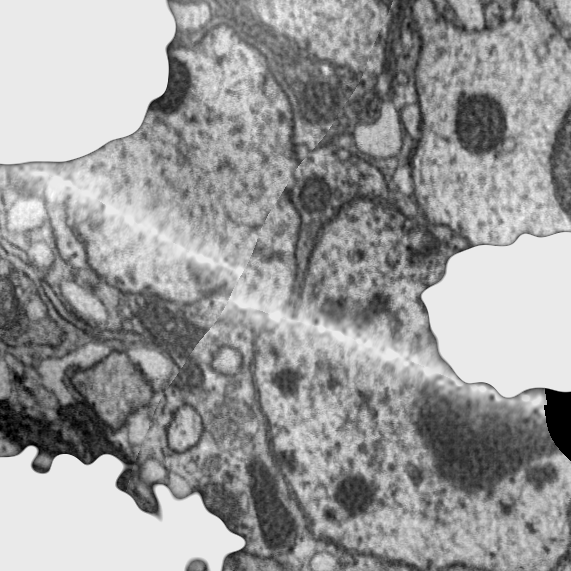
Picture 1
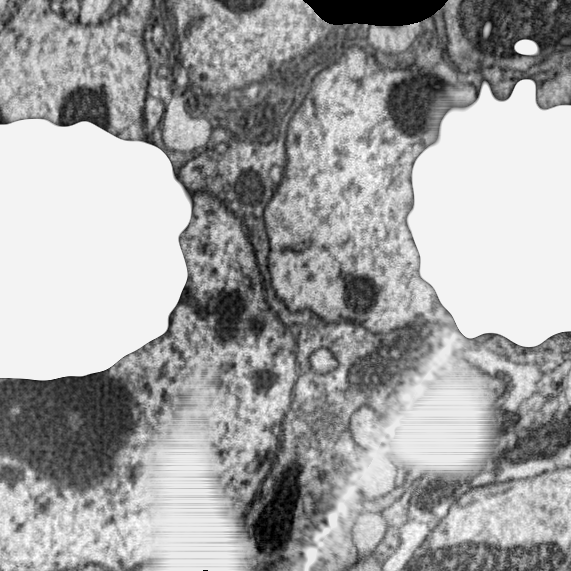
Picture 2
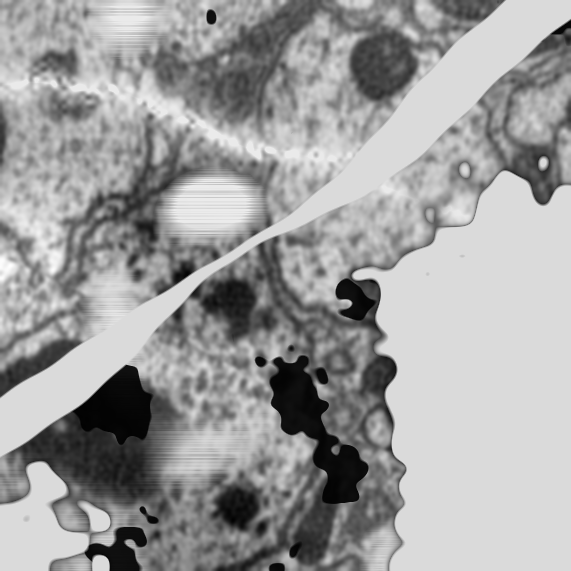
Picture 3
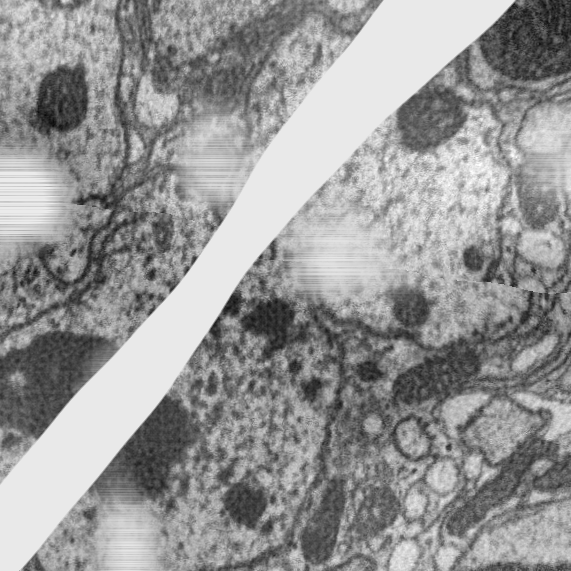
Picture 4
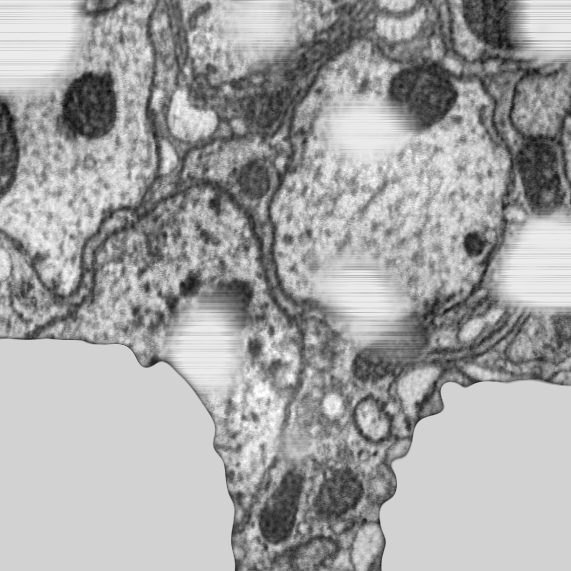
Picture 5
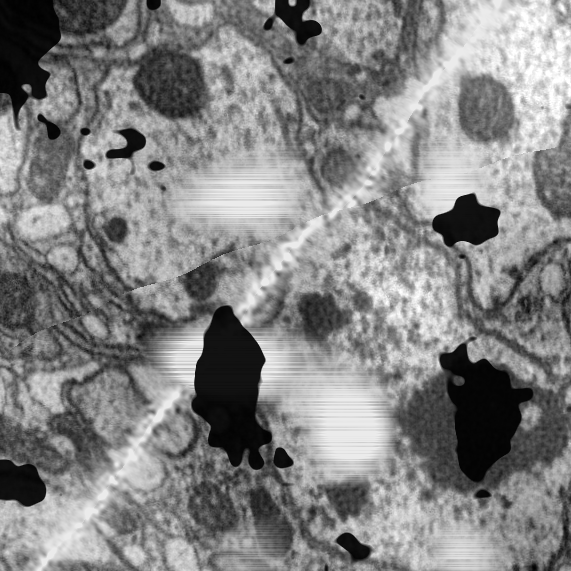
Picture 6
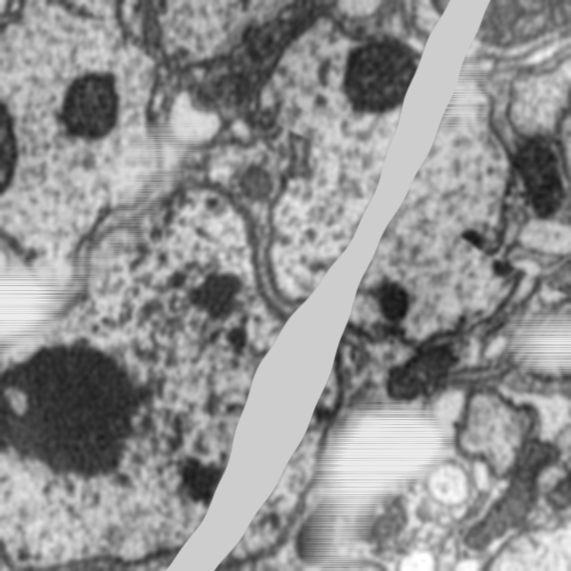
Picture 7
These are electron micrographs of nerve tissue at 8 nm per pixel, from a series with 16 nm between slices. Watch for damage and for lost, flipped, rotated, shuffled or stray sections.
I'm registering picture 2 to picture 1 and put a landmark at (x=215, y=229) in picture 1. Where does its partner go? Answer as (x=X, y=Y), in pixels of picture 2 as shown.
(x=362, y=249)

